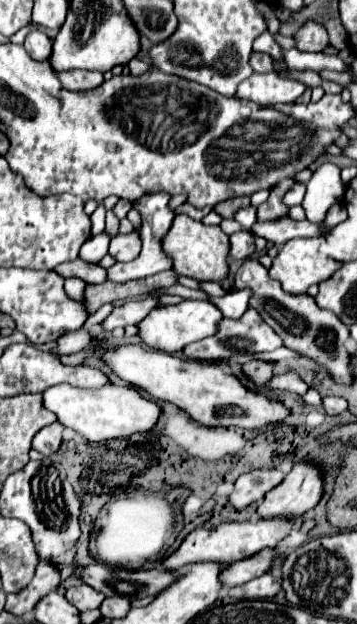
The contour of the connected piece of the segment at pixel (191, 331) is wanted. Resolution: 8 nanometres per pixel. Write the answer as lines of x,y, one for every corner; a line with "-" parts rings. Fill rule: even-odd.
181,301
177,305
155,307
137,327
139,327
139,337
145,347
163,351
163,353
179,353
185,345
213,335
215,325
221,319
223,319
223,313
207,301

